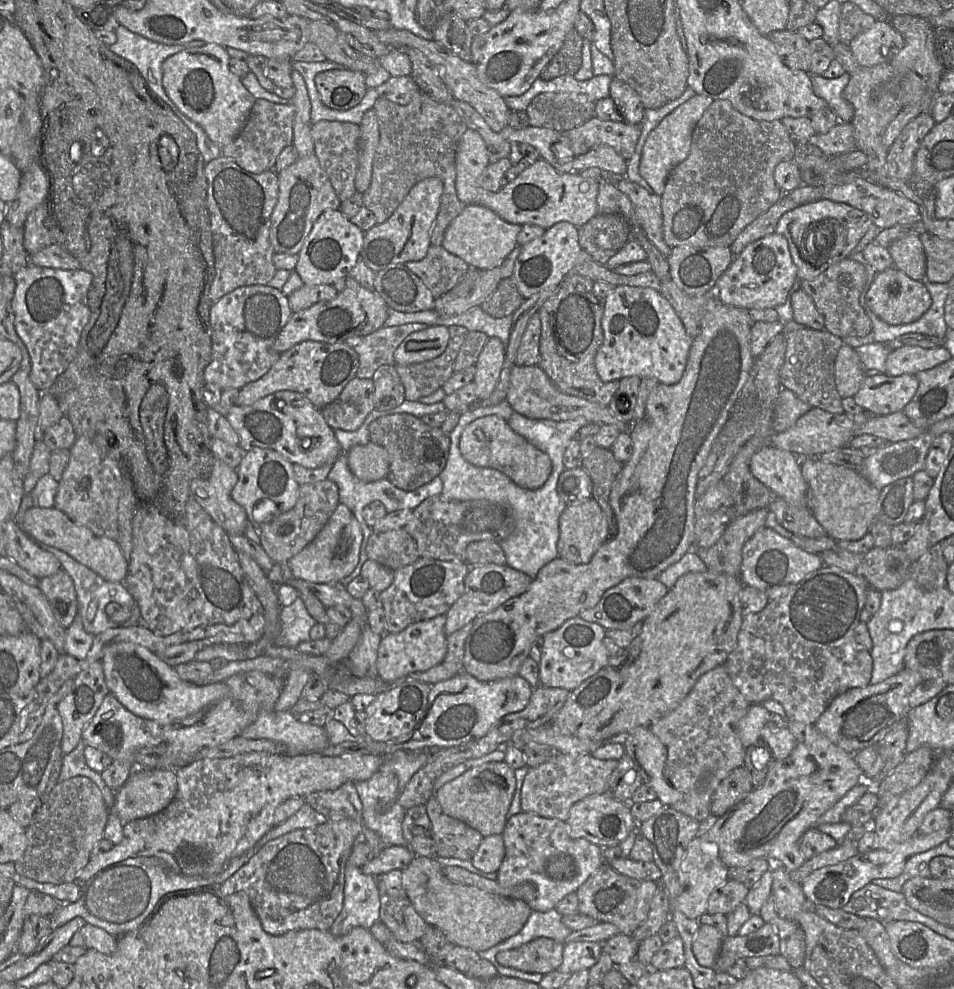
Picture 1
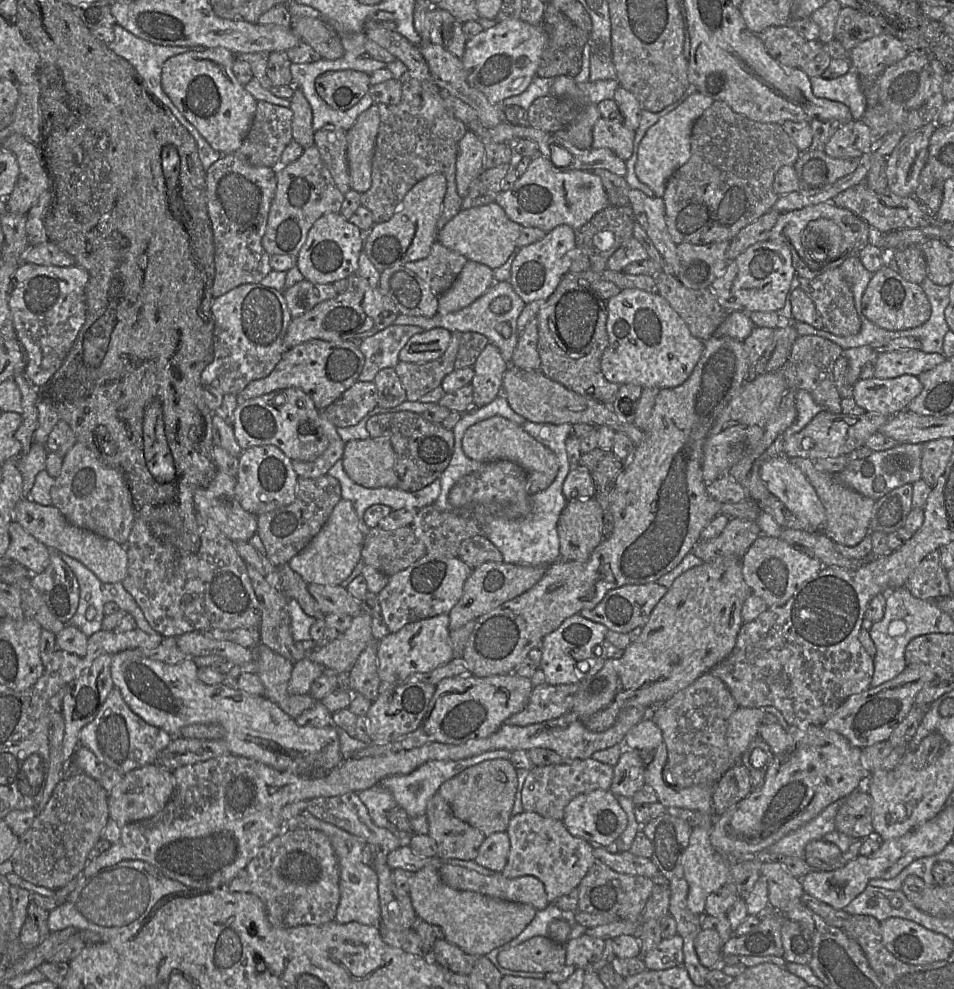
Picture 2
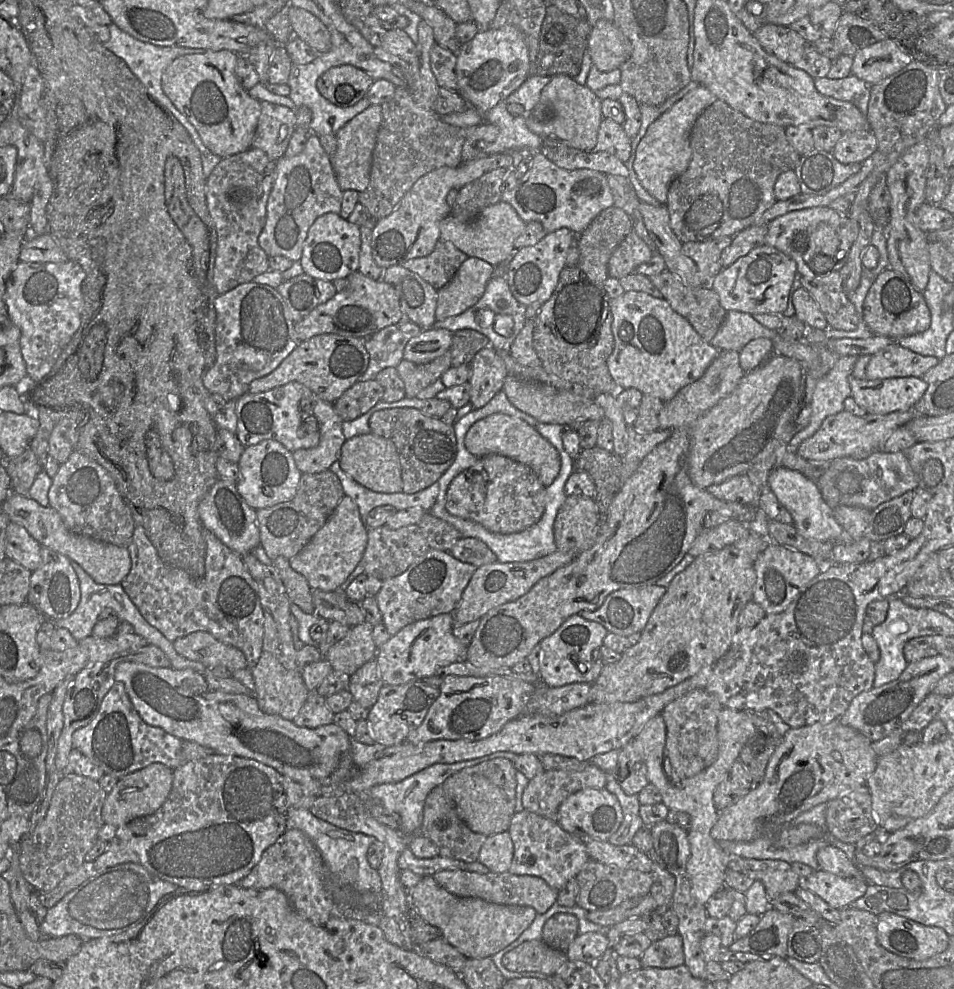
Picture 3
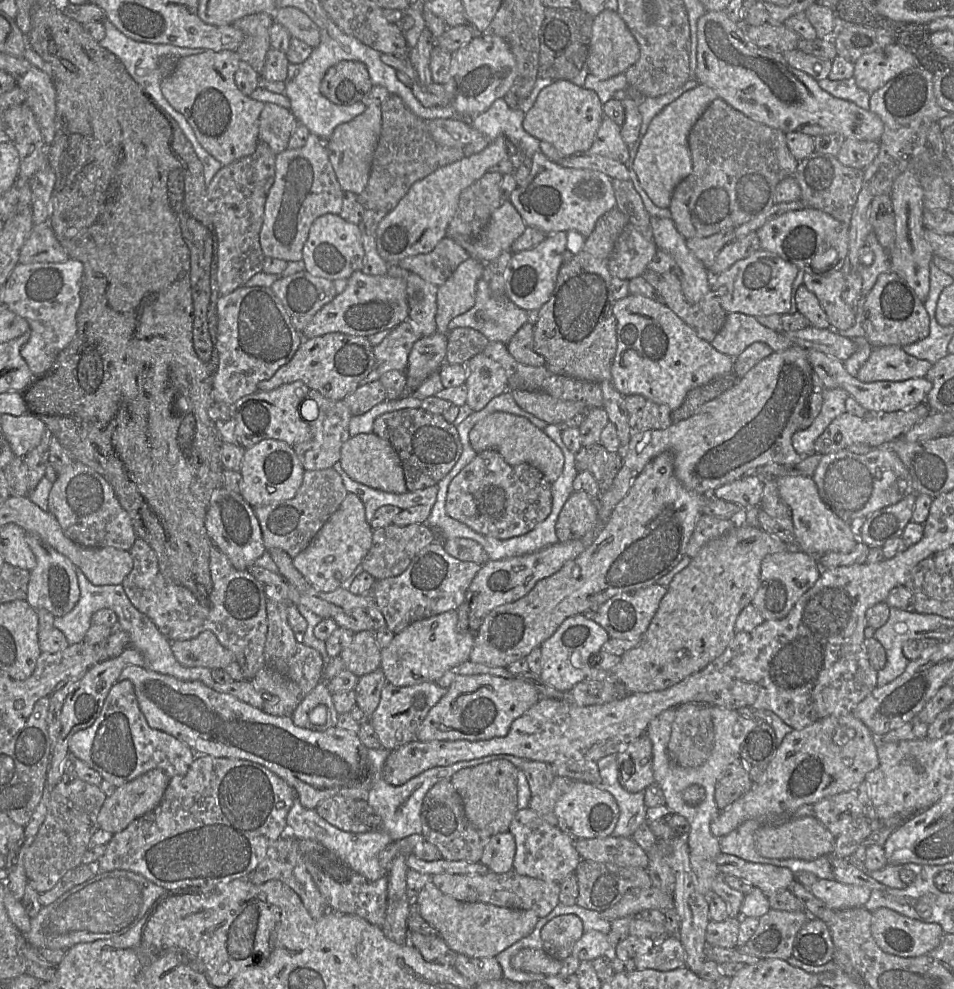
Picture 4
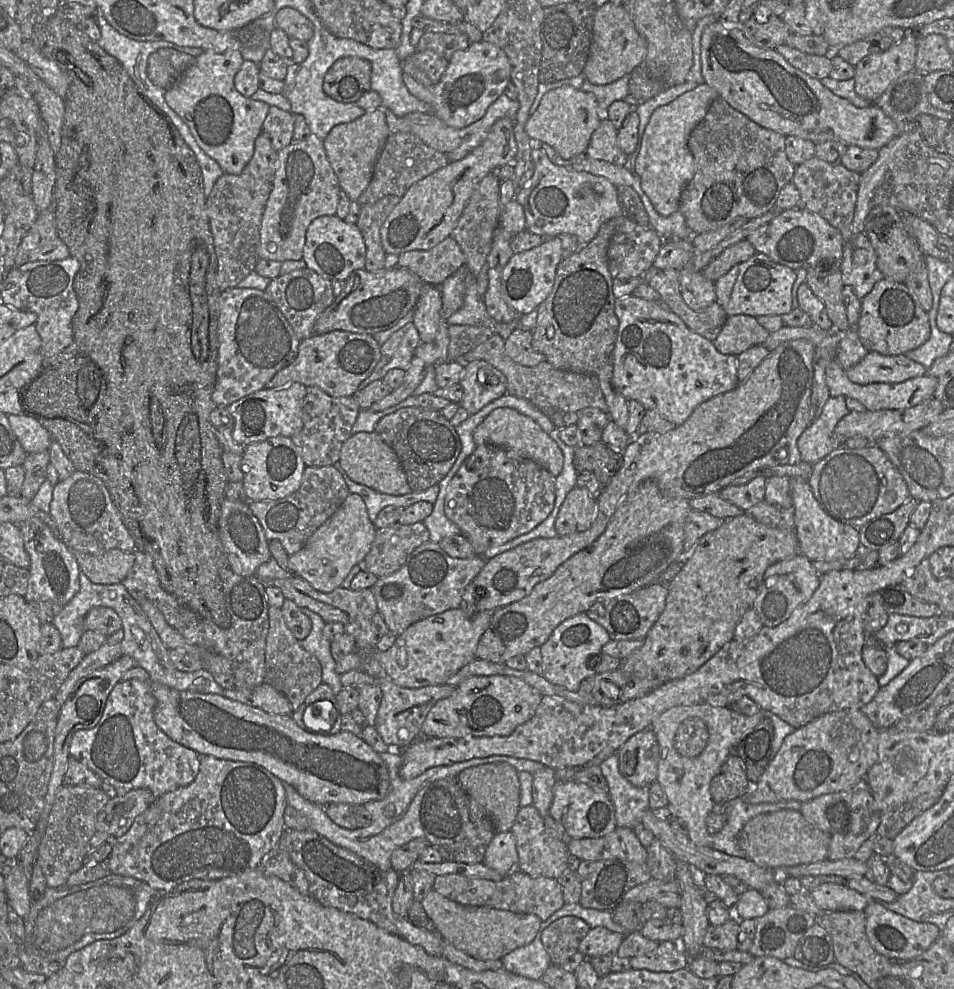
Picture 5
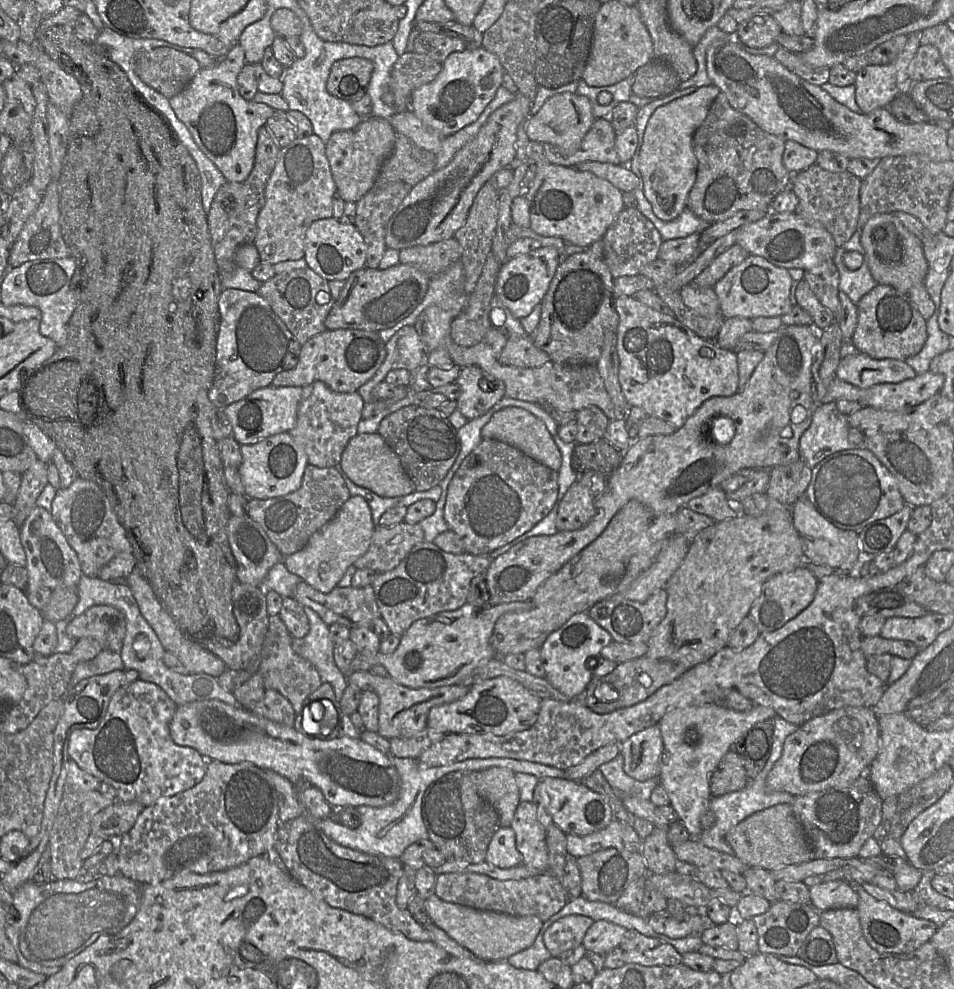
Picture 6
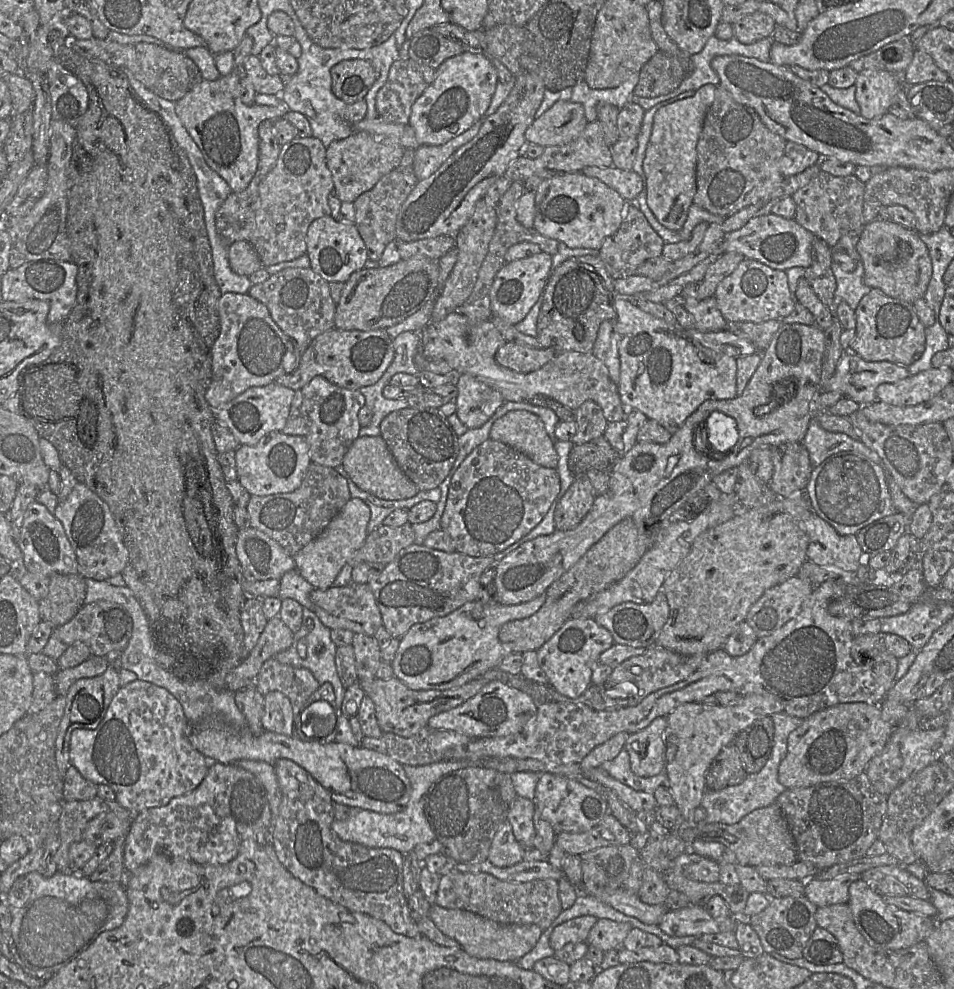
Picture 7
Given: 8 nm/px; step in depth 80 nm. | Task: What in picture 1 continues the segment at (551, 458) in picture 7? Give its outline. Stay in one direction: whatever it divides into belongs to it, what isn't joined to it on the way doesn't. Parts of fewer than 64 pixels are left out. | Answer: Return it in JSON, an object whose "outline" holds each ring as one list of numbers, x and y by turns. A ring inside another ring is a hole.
{"outline":[[497,415,484,416,468,424,461,434,459,449,468,463,499,470,518,486,529,490,541,488,552,472,549,455,514,432,507,421]]}

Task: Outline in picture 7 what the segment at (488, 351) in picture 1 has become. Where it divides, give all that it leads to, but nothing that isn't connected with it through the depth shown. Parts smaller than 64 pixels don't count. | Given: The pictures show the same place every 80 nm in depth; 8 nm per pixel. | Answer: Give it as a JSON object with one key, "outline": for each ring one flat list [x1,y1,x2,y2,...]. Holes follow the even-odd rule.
{"outline":[[461,374,456,386,456,414,468,429,483,426,505,402,496,388,470,374]]}

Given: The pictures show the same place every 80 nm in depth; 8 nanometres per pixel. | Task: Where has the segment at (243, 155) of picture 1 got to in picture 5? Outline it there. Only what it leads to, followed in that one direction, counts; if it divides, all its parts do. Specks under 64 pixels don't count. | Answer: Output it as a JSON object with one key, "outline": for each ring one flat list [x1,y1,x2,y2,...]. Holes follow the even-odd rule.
{"outline":[[270,106,263,122,265,132,276,151,280,151,293,142,294,114,276,106]]}

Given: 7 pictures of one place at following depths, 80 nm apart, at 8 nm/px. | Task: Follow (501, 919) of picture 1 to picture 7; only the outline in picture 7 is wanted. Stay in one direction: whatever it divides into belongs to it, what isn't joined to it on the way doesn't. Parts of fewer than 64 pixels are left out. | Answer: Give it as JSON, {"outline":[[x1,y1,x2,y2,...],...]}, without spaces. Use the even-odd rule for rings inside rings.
{"outline":[[432,903,428,917,448,937,455,939,470,956,515,962,535,947,543,930,535,924,499,924,463,909,443,908]]}

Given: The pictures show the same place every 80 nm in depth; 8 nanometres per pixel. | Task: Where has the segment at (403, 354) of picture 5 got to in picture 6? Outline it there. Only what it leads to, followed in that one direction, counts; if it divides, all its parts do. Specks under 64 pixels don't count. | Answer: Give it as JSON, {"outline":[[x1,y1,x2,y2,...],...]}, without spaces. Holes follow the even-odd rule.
{"outline":[[405,326,402,329,400,329,399,331,397,331,392,336,392,338,385,344,385,348,386,348,386,356,385,356,383,363,378,368,377,372,374,374,373,377,371,377,367,382,365,382,362,386,360,386,357,389,357,392,362,397,362,399,365,403,370,403,370,402,373,402,374,400,379,400,379,399,373,398,372,390,378,383,385,380,385,377,389,371,394,370,394,369,406,369,406,370,409,370,410,372,412,372,412,371,416,370,418,367,420,367,423,363,427,362,428,354,426,354,424,352,422,342,419,338,419,335,414,326]]}

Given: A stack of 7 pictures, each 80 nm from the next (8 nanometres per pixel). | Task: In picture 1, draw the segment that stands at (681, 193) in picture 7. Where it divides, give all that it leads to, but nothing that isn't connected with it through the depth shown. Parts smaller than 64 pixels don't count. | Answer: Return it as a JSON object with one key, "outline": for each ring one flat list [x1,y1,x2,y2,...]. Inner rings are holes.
{"outline":[[695,94,668,114,648,135,642,149,639,173,652,187,655,194,662,195,670,172,676,165,687,158,693,130,713,101,708,96]]}

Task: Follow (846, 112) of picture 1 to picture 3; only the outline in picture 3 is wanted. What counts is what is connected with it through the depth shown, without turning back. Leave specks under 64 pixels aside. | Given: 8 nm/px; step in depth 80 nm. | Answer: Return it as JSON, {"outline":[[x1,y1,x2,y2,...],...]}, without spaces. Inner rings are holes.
{"outline":[[851,74,842,79,828,77,814,79,816,90,827,97,850,102,866,116,871,94,871,85]]}

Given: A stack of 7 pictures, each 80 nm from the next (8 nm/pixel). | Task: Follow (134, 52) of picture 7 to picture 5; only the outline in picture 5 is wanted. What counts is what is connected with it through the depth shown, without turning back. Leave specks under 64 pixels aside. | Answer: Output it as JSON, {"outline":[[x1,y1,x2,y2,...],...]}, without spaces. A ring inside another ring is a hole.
{"outline":[[161,48,148,57,147,75,156,86,166,90,174,85,195,57,171,48]]}

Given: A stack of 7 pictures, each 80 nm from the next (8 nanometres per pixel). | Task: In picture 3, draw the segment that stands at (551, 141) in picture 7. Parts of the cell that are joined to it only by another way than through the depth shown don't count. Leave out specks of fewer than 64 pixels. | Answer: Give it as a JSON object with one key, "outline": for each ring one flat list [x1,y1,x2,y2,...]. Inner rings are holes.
{"outline":[[555,75,542,89,540,104,550,107,550,119,538,121,532,114,526,113,528,129,542,138,557,138,560,142,582,151,592,151,597,143,597,135,603,115,601,100,586,85,578,84,567,75]]}

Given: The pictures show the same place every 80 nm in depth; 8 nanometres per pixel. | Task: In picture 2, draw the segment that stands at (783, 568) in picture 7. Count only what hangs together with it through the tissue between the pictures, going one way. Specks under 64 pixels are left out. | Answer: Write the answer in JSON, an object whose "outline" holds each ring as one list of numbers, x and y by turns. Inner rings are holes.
{"outline":[[739,558,715,559,685,571,674,580,654,607,642,627,640,637,627,646,623,656,619,659,606,659,599,672,579,684,571,711,578,715,588,730,603,732,616,722,624,710,633,707,654,708,685,689,732,652,743,625,742,606,751,593,744,580,742,561]]}

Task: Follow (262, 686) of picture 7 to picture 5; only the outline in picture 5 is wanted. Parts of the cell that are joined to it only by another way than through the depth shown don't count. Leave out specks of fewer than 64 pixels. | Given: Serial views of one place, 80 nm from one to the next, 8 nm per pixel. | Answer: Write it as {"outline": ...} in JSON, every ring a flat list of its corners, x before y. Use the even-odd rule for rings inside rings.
{"outline":[[269,606,269,630,265,648,265,680,267,684,285,695,293,711,322,683,322,667,319,660,306,651,287,627,281,608]]}

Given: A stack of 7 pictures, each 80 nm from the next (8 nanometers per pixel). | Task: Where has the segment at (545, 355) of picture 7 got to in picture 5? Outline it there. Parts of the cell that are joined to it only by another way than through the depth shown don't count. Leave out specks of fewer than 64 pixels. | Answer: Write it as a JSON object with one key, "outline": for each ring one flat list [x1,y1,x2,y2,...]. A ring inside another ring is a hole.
{"outline":[[516,328,505,340,505,353,514,362,523,366,537,366,546,357,533,349,532,331]]}

